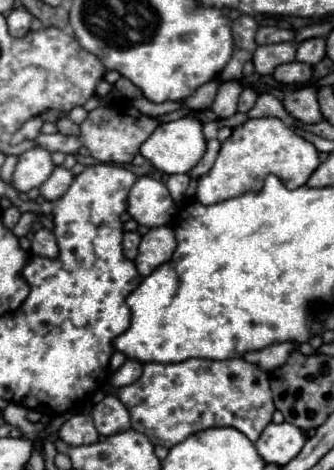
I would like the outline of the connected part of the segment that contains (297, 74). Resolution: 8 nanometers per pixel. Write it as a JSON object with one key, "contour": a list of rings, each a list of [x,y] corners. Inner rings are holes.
{"contour":[[[293,61],[293,63],[287,63],[287,65],[279,65],[273,73],[273,77],[281,83],[305,83],[309,81],[313,75],[313,67],[311,65],[305,65],[305,63],[299,63],[299,61]]]}

